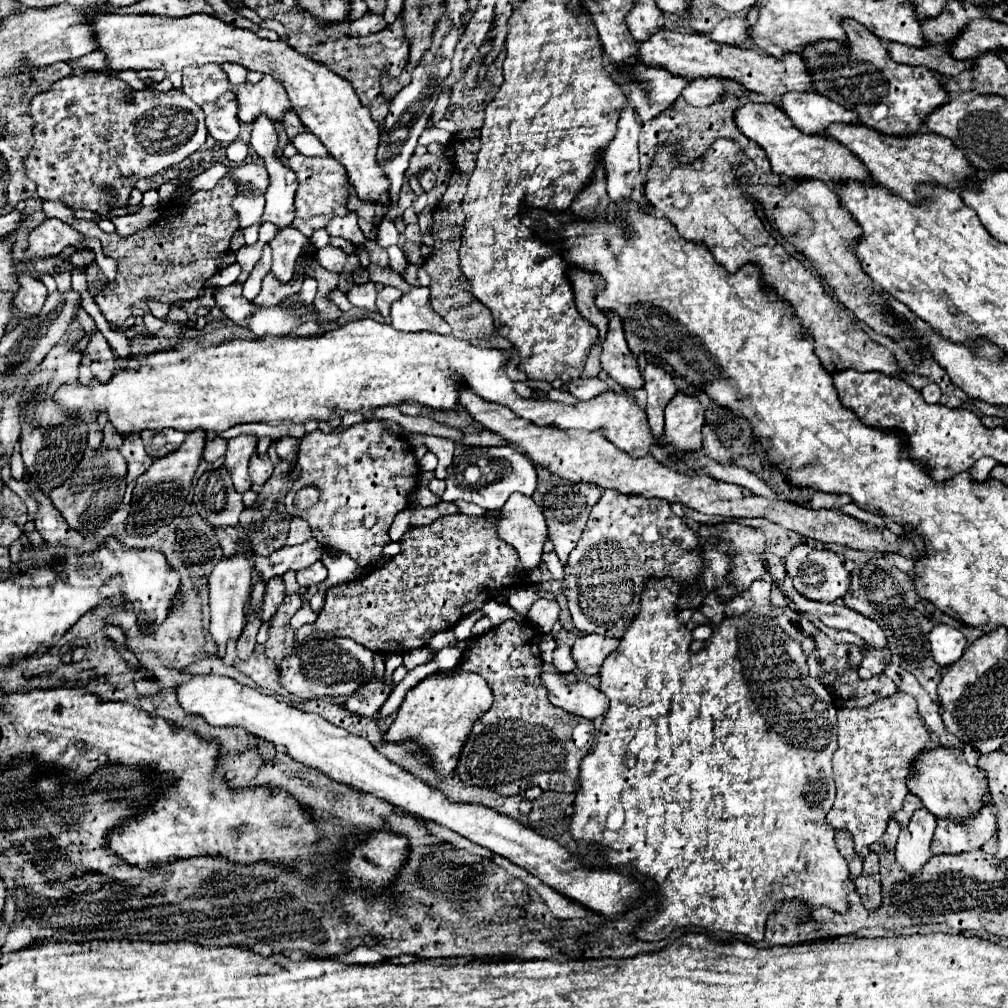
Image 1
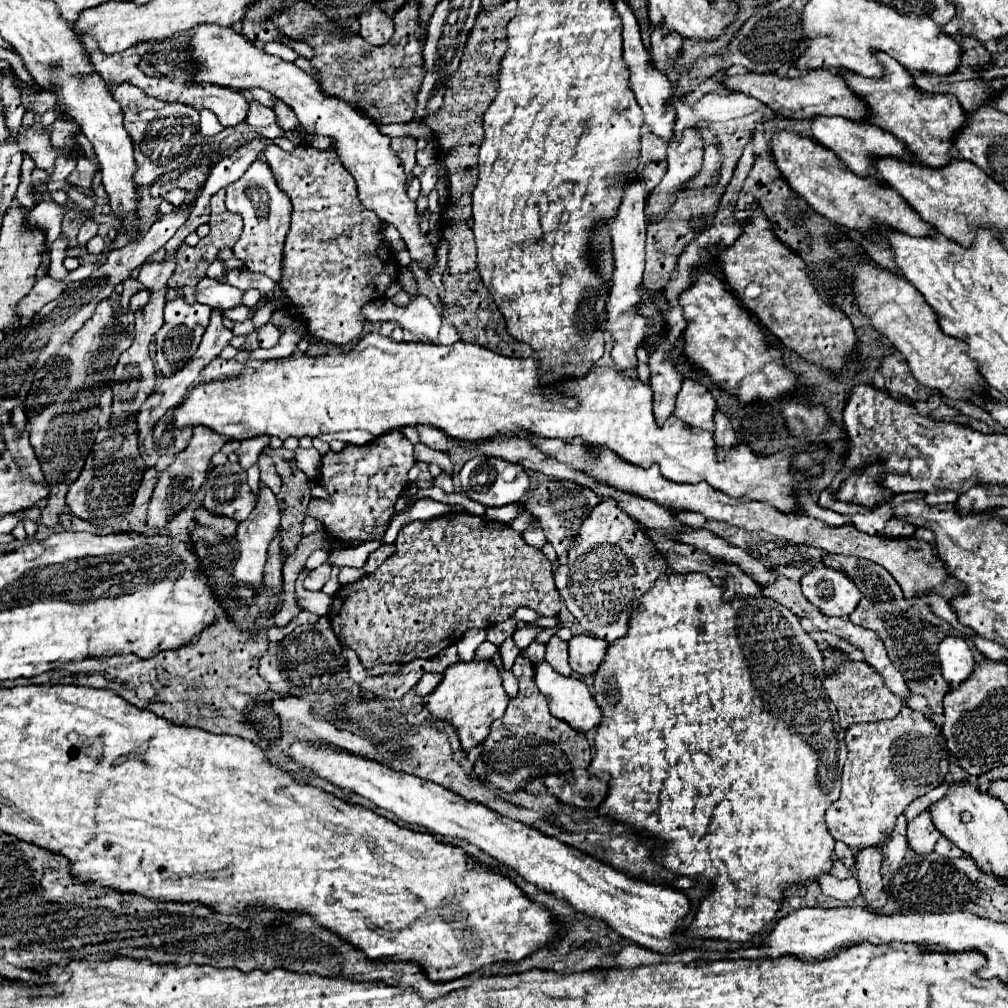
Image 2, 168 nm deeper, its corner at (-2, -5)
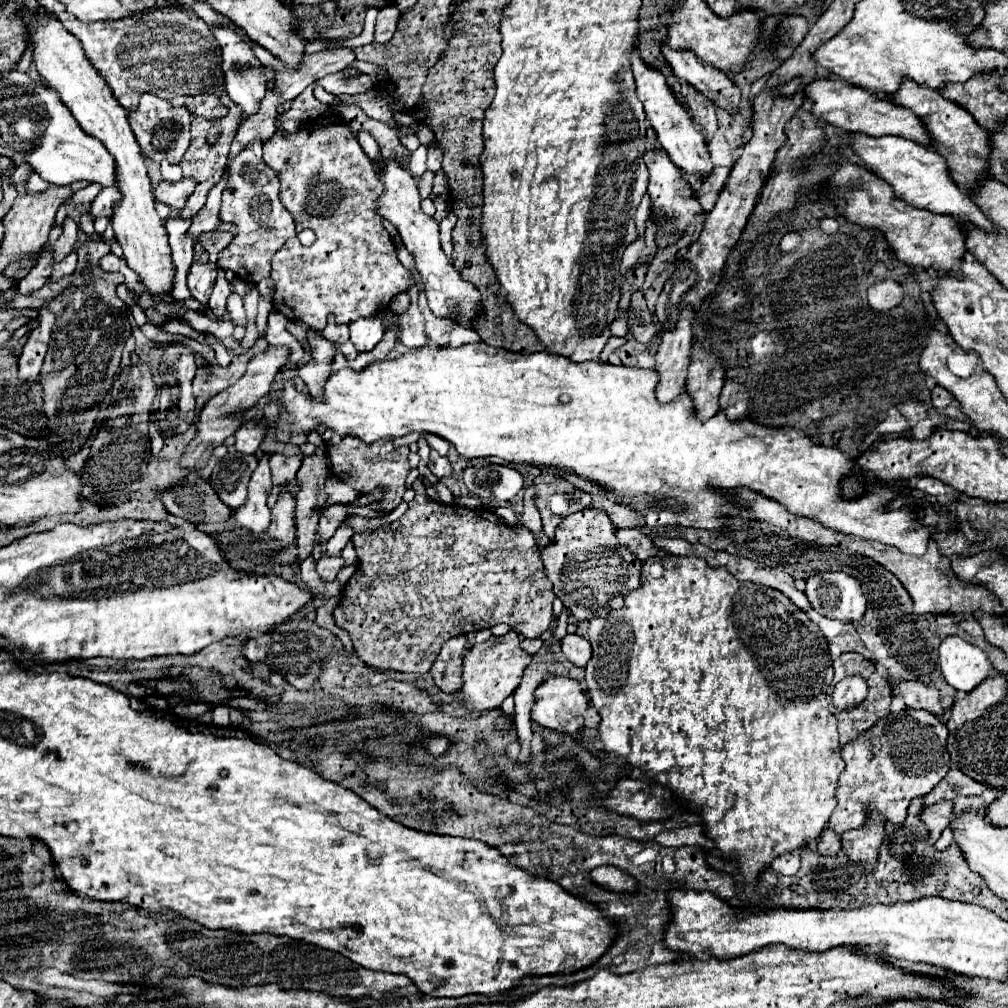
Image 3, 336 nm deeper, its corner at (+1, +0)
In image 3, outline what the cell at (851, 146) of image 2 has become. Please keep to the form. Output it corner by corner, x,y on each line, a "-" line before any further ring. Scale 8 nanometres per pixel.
851,134
853,138
853,150
855,154
887,184
893,186
895,194
917,206
925,208
935,214
951,214
967,224
973,224
985,232
995,232
991,220
981,212
981,208
971,200
967,192
961,192
957,184
949,176
947,162
943,160
941,154
937,154
933,148
921,146
913,140
905,140
899,136
883,136
883,138
871,138
865,134

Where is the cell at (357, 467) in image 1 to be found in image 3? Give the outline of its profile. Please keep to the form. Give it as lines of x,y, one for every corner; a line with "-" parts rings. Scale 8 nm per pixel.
345,436
339,444
329,446
329,462
331,462
331,470
335,474
335,478
339,478
341,482
353,486
359,494
369,494
375,488
387,488
383,502
375,502
369,504
373,508
381,508
381,510
395,510
405,494
405,482
407,482
407,474
411,470
409,466
409,448
401,446
395,448
391,440
377,440
375,444
363,444
363,440
355,440
355,436

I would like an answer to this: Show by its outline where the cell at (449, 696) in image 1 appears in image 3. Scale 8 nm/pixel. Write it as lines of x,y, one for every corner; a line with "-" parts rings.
509,630
505,636
491,636
489,640
481,644
473,644
473,648
467,650
463,658
463,690
461,700
471,710
493,710
495,706
501,706
501,702
515,692
515,688
521,684
523,672
531,662
531,654
527,654
519,646
519,636

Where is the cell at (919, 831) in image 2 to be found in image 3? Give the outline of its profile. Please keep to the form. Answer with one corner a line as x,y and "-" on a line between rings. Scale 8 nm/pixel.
941,800
923,810
921,820
929,828
929,844
935,844
939,840
941,832
949,826
951,818
953,818
953,802
951,800

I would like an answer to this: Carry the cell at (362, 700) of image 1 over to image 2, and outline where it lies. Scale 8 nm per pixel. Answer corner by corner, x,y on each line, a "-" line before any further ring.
452,645
452,647
446,647
438,655
438,661
432,661
432,659
414,659
414,661
402,665
398,673
384,673
384,675
372,677
362,667
360,659
356,657
356,653
350,651
350,649
346,649
346,647
344,647
344,659
348,663
350,677
360,685
362,695
370,695
372,693
374,699
384,699
384,701
402,699
404,693
410,691
420,681
420,677
426,671
442,673
448,665
452,665
452,663
458,661
458,657
456,657
456,645

